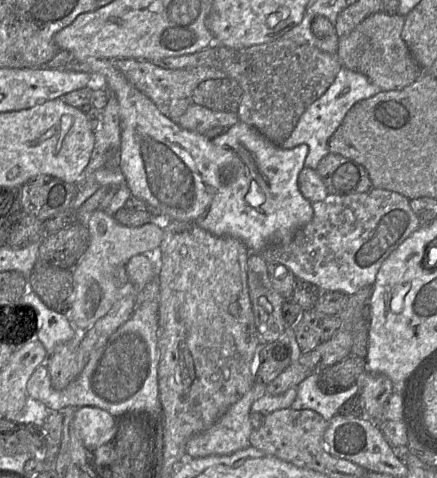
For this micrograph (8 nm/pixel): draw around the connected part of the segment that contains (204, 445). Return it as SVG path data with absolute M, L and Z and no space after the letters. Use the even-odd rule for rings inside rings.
M257 383L211 427L193 435L186 452L194 458L230 455L250 446L252 403L266 392L266 385Z

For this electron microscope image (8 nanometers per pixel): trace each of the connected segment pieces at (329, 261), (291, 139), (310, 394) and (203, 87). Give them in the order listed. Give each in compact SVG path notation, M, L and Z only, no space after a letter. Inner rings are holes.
M372 188L364 193L329 194L324 200L312 203L312 207L314 214L308 224L297 230L289 240L273 240L258 254L269 263L284 265L296 279L310 282L322 291L340 291L351 296L364 287L372 287L385 259L420 227L410 200L390 190Z
M341 68L331 86L301 115L291 135L283 142L283 148L294 148L300 144L308 146L305 166L316 169L320 160L329 153L329 140L342 123L349 109L357 102L381 92L378 86L370 82L363 74Z
M320 372L311 373L295 388L297 396L292 403L292 408L312 410L327 421L338 415L340 407L359 390L358 385L353 384L341 392L325 393L320 388Z
M232 78L208 79L201 82L193 91L193 103L212 110L238 112L242 89Z

